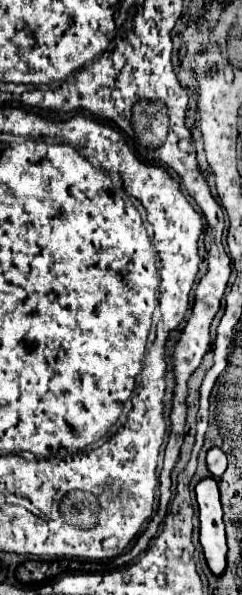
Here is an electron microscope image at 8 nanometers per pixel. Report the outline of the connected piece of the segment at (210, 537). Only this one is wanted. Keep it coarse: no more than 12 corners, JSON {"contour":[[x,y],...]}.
{"contour":[[213,477],[195,487],[201,545],[215,575],[225,571],[225,525]]}

